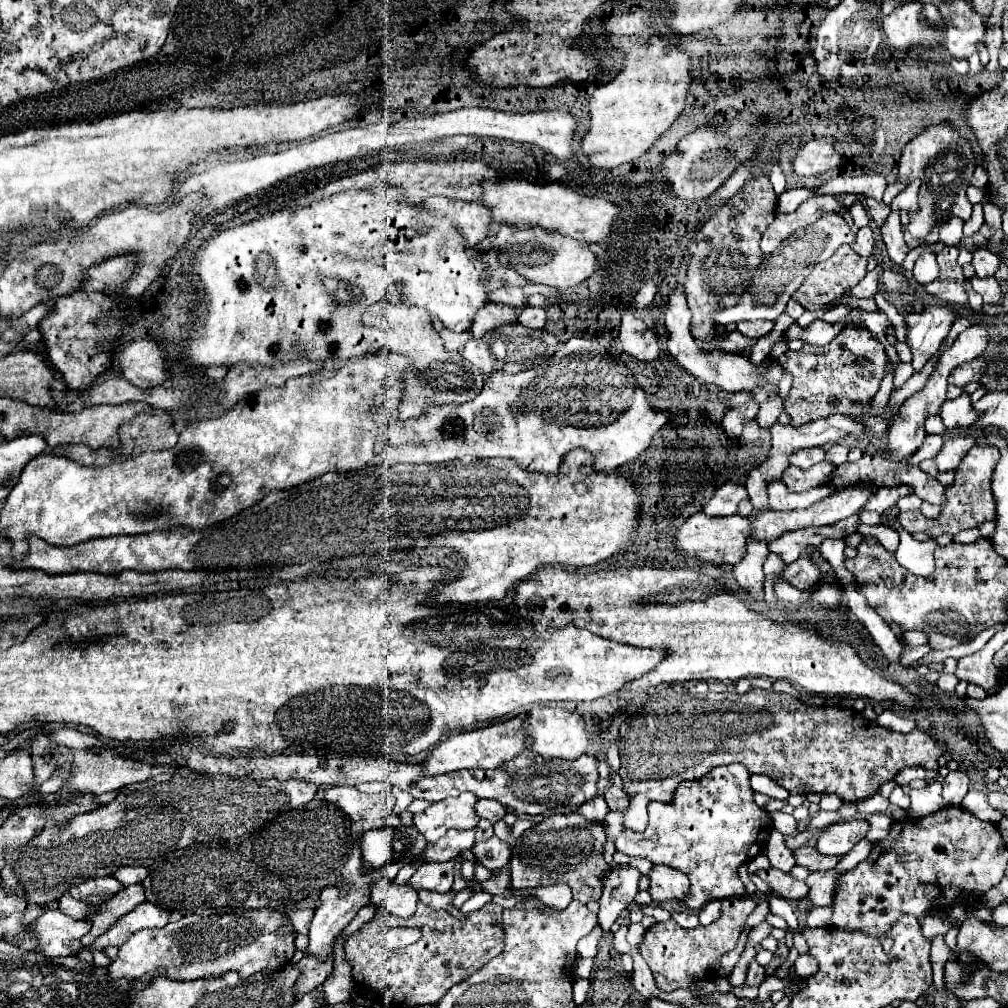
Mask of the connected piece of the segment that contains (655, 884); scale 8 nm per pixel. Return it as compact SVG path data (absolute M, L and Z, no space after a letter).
M654 864L648 874L648 880L648 892L654 900L680 900L690 888L688 878L680 870L672 870L664 864Z

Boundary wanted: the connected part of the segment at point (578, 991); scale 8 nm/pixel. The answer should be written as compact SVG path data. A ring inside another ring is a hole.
M574 976L572 979L572 994L574 994L574 1004L580 1004L586 998L590 982L587 979Z

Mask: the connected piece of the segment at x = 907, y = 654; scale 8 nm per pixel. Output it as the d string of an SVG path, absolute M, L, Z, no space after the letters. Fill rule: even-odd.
M904 646L904 648L902 648L902 658L900 658L900 662L906 666L906 664L912 664L914 660L918 660L920 656L924 656L924 646L918 646L918 648L908 648L908 646Z

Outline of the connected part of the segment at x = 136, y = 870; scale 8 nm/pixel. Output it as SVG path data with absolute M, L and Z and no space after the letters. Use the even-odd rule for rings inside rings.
M124 866L120 870L116 870L114 878L118 882L122 882L124 886L130 886L130 884L140 884L144 878L146 878L148 870L144 866Z

